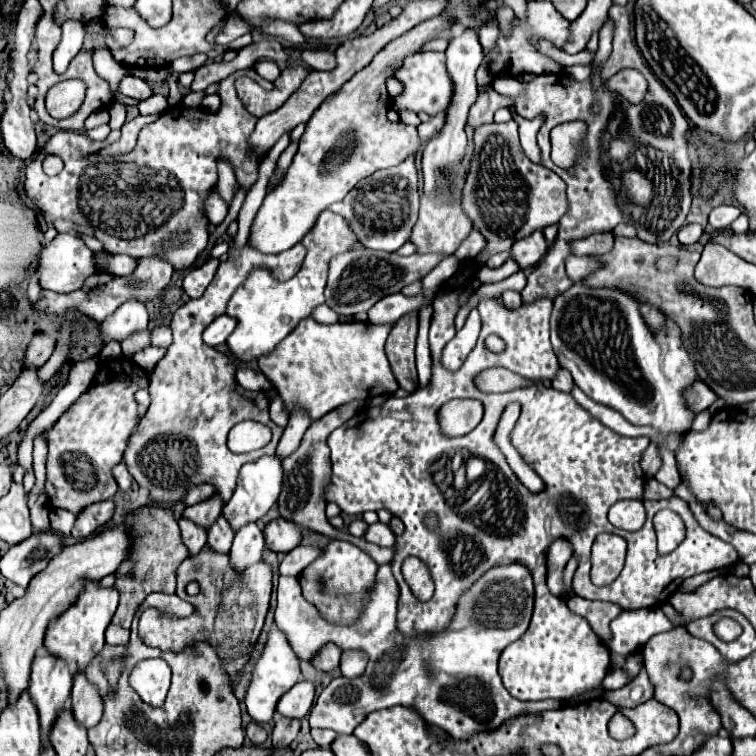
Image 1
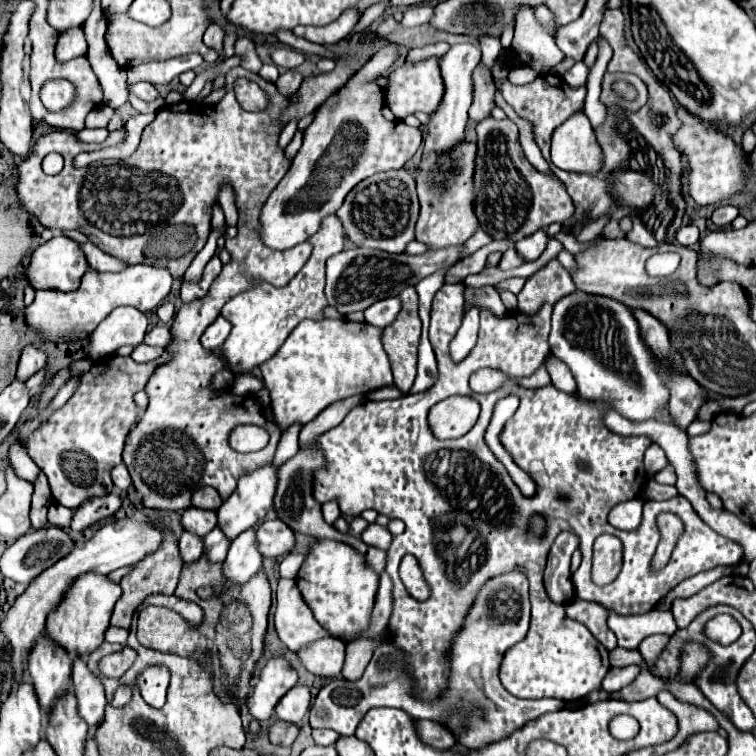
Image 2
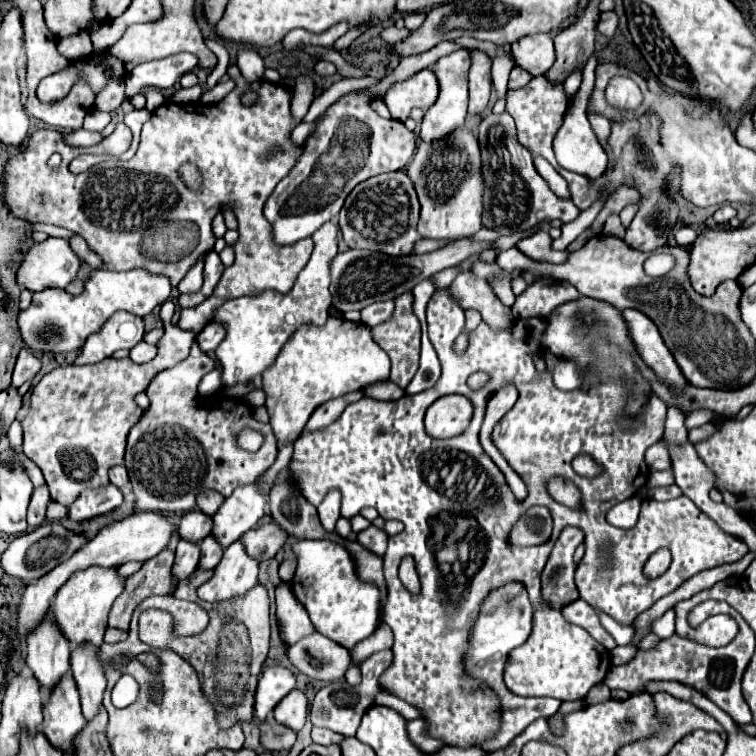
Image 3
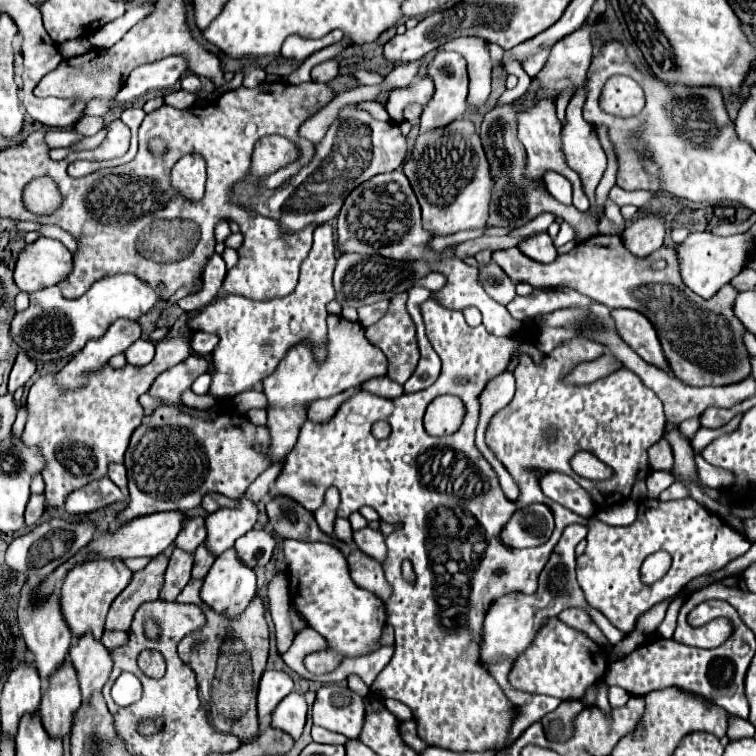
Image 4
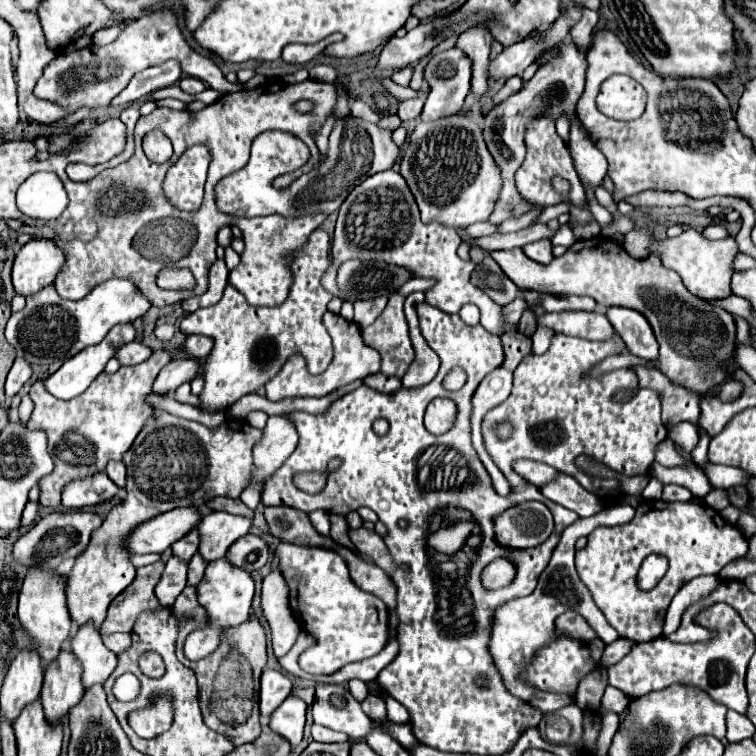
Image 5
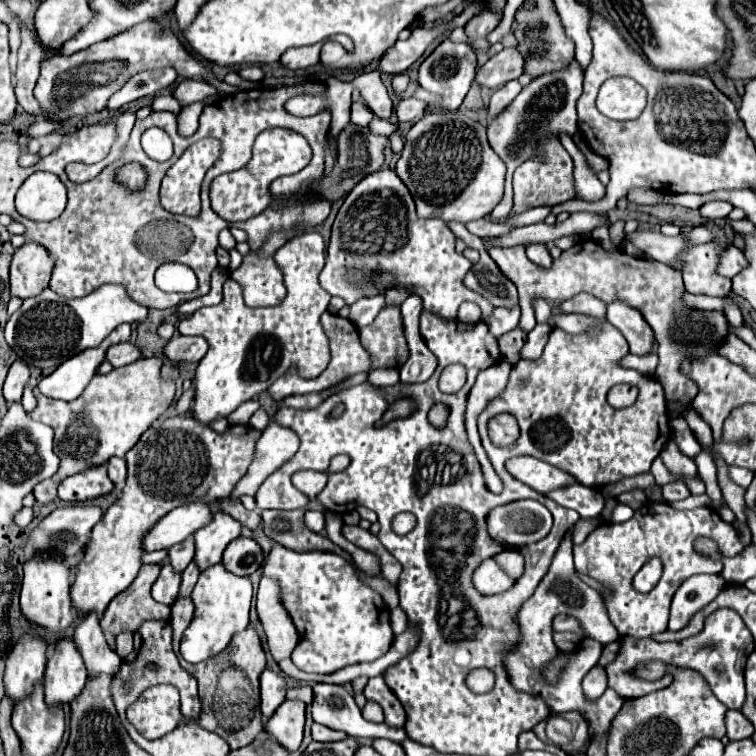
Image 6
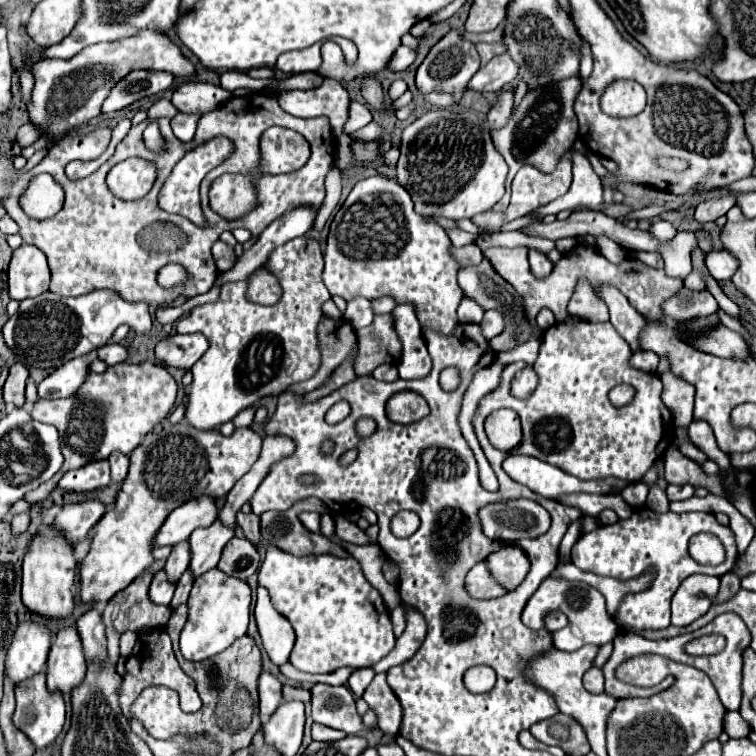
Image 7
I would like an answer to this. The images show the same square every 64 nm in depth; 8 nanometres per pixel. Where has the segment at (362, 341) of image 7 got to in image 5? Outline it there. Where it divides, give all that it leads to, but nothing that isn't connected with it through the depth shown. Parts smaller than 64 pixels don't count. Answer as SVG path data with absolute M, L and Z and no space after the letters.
M392 294L384 312L376 321L361 329L366 345L380 354L380 372L386 376L402 378L412 362L412 342L408 340L408 322L402 312L404 296Z

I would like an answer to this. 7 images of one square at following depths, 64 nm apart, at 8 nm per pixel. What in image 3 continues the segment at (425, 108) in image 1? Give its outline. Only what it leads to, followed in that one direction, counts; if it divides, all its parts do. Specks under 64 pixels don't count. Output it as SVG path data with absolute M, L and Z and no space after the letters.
M426 68L416 76L412 76L410 80L394 84L386 92L384 104L388 106L392 118L404 122L412 108L428 110L436 102L436 96L438 96L436 76L430 68Z

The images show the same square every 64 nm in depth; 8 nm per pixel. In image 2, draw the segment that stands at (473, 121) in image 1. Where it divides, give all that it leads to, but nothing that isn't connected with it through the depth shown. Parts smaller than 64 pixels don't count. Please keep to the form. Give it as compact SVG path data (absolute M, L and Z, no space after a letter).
M480 62L475 68L472 76L474 82L474 100L470 106L470 118L480 122L490 116L494 104L494 92L496 88L492 86L492 76L490 72Z

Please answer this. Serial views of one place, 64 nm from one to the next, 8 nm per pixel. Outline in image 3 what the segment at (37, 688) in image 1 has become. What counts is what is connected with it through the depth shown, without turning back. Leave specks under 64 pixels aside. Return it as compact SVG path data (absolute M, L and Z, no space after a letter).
M48 612L42 622L26 634L26 644L26 664L34 672L42 690L50 692L70 670L70 642Z

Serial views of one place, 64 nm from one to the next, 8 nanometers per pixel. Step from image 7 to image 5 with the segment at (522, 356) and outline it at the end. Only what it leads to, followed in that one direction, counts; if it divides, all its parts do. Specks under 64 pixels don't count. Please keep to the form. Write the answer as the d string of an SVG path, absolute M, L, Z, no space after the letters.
M538 326L532 334L532 354L544 354L550 346L550 338L554 336L554 330L546 326Z

